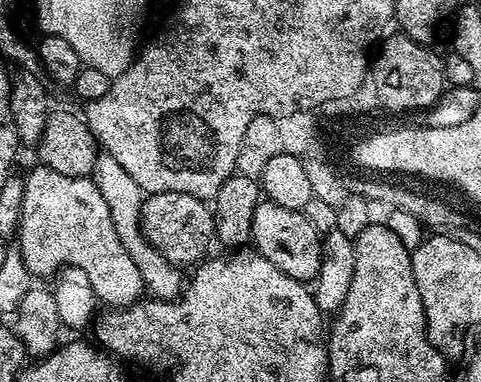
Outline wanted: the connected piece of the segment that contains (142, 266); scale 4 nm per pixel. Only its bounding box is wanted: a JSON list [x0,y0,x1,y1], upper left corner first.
[93,154,185,300]

